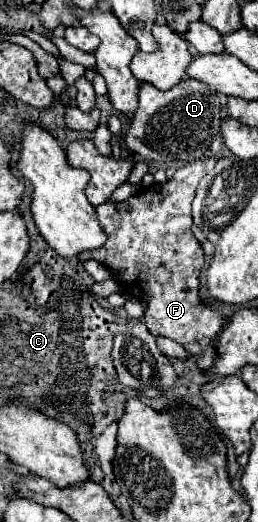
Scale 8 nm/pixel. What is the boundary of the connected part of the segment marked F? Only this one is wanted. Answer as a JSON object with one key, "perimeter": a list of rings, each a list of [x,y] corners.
{"perimeter":[[[209,157],[177,169],[167,183],[151,185],[149,203],[139,201],[133,207],[129,203],[107,203],[97,207],[97,219],[109,239],[105,247],[81,255],[81,261],[93,257],[109,267],[123,293],[147,303],[145,325],[149,333],[181,343],[203,371],[209,369],[217,357],[213,341],[221,333],[225,317],[213,307],[203,305],[199,297],[199,273],[205,263],[205,253],[191,231],[191,201],[197,183],[215,163],[217,159]]]}

